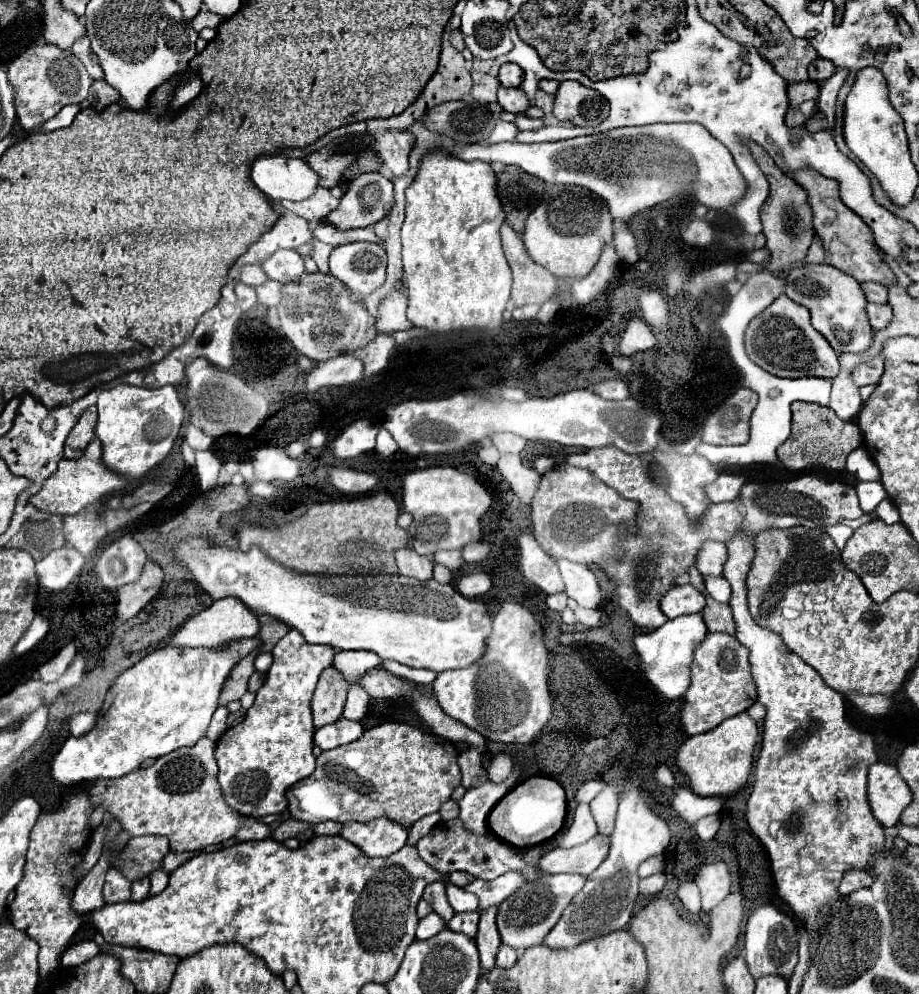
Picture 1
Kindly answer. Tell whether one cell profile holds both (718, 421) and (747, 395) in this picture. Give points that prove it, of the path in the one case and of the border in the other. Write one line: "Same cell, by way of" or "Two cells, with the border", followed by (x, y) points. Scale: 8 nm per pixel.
Same cell, by way of (729, 403)

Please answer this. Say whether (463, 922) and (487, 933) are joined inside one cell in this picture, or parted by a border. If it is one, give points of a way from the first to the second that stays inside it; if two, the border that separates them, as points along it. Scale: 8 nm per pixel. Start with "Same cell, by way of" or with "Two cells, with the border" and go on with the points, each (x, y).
Two cells, with the border (475, 940), (480, 921), (480, 912)

